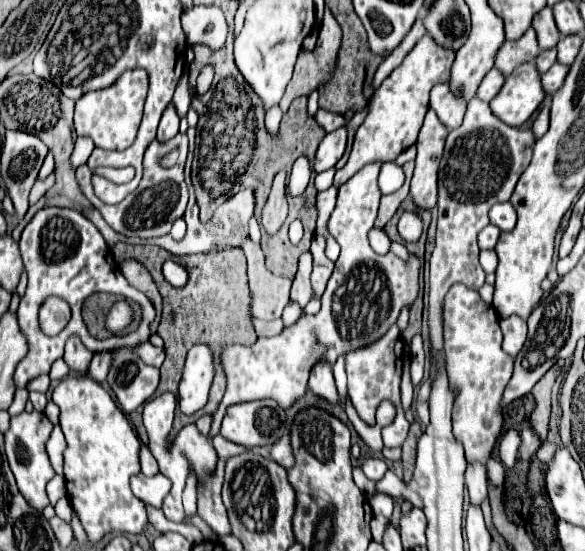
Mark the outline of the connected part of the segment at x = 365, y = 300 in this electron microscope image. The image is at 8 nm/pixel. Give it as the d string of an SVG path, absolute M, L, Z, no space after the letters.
M380 162L368 164L338 188L336 208L330 214L326 228L340 244L342 252L324 290L322 310L316 316L302 316L274 338L256 340L252 346L228 346L222 352L228 386L212 416L210 438L218 434L220 422L232 404L272 398L284 408L294 406L306 394L310 372L318 362L334 364L340 354L374 342L398 320L402 308L412 306L418 298L420 258L410 254L408 262L404 262L394 254L378 256L368 244L368 233L374 226L382 196L378 172Z

